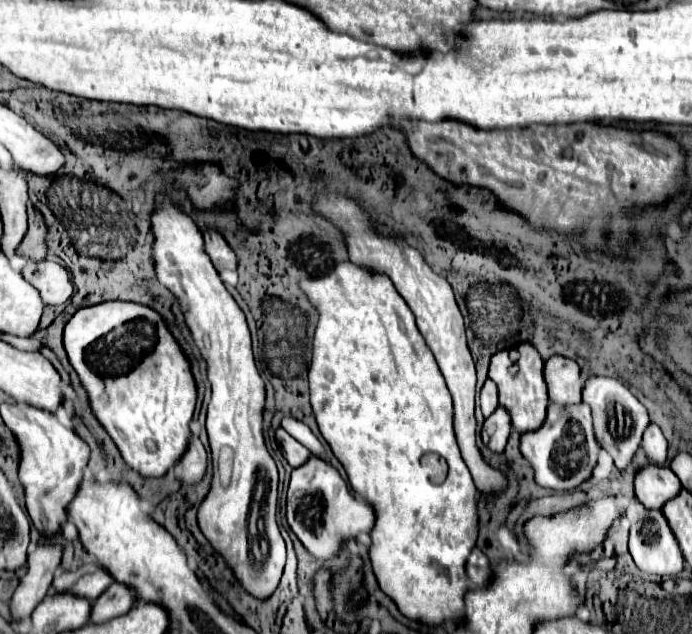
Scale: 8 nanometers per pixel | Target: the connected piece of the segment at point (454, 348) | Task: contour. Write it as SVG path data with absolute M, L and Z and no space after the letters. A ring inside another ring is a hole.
M328 194L328 196L320 196L314 208L318 212L322 212L324 216L328 216L346 234L350 262L356 262L356 266L366 266L374 274L386 274L392 280L398 294L410 306L412 314L416 316L416 326L418 326L420 334L424 336L430 352L434 354L438 368L446 380L446 386L454 398L454 430L456 430L458 446L460 446L462 458L464 458L464 462L466 462L466 466L474 478L478 492L488 500L492 496L504 492L508 486L506 474L492 468L484 460L484 456L476 444L476 416L474 416L476 368L474 368L474 360L472 360L468 344L466 344L464 320L462 320L462 314L460 314L458 304L454 300L454 292L448 286L448 282L442 276L438 276L424 262L424 258L420 256L418 250L410 248L404 242L388 242L386 238L376 236L376 234L388 234L388 230L382 226L372 228L368 224L366 212L354 200L350 200L346 196L338 196L338 194Z

